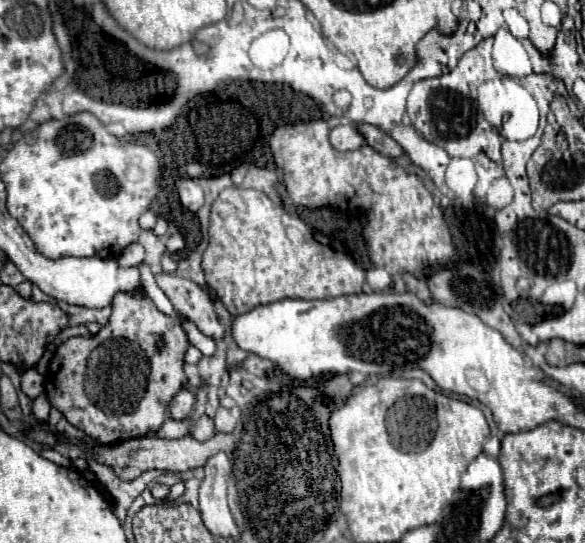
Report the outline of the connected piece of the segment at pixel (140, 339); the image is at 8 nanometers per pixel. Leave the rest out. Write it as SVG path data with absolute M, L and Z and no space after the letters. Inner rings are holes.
M118 292L112 302L110 320L106 326L100 328L96 336L68 338L60 344L46 376L46 396L50 404L66 416L70 424L102 444L144 438L158 432L158 428L166 420L168 402L188 384L188 378L182 370L186 348L188 338L176 318L164 316L148 296L134 298L130 294ZM158 342L162 344L162 348L156 348Z

